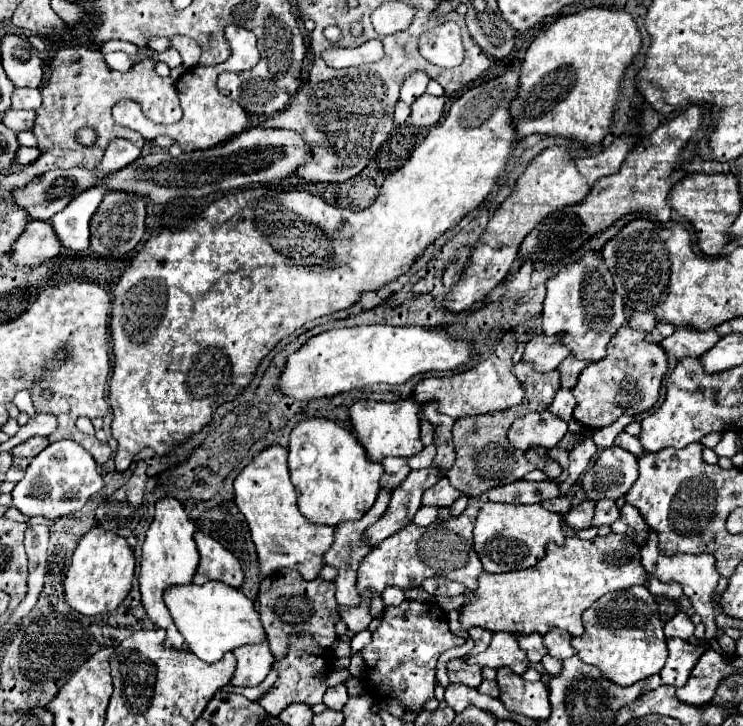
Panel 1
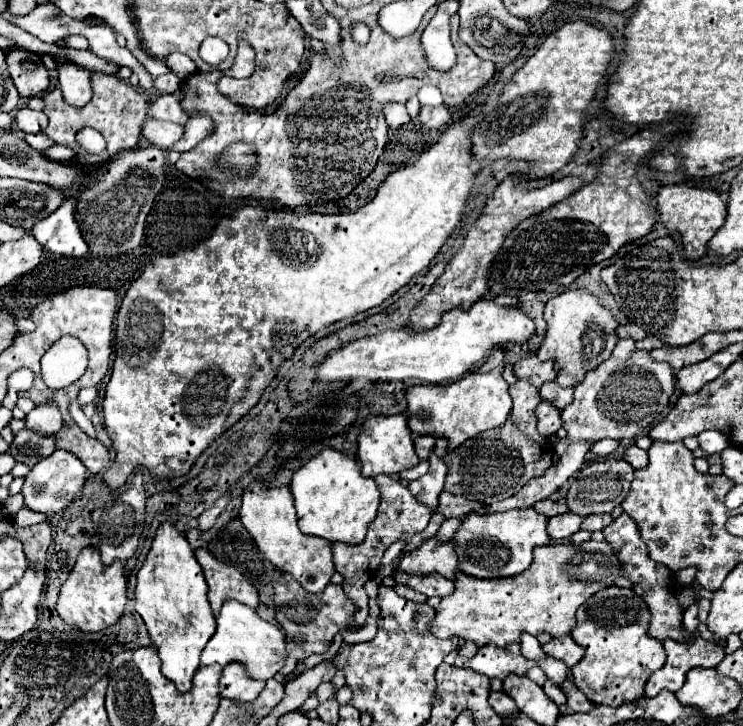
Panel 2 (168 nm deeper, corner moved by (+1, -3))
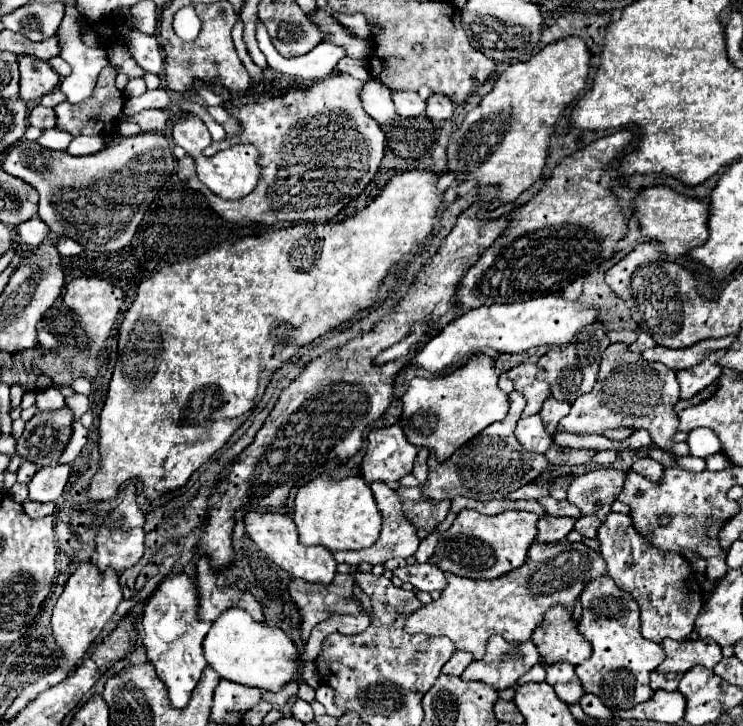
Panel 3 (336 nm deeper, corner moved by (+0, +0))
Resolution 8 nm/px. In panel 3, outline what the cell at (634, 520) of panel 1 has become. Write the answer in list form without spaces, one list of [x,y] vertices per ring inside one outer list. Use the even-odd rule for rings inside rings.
[[[611,512],[599,526],[599,552],[607,562],[609,576],[627,592],[635,596],[641,608],[641,634],[651,642],[663,638],[685,640],[693,632],[695,618],[703,606],[701,588],[693,584],[693,570],[681,554],[667,554],[653,548],[635,528],[627,514]],[[695,586],[695,596],[691,594]]]

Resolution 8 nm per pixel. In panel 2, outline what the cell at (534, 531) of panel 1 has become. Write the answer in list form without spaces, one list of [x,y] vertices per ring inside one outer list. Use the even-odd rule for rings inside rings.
[[[532,507],[492,515],[464,515],[460,527],[454,533],[454,551],[460,571],[478,579],[514,577],[526,571],[532,563],[534,547],[550,543],[546,523],[548,519],[536,513]]]

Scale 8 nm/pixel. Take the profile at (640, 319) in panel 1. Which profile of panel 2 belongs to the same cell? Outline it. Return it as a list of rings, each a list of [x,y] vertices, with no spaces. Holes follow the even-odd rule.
[[[628,323],[628,325],[620,325],[620,327],[616,329],[616,335],[618,335],[618,339],[630,337],[630,339],[638,341],[638,339],[644,339],[644,337],[646,337],[646,331],[640,329],[640,327],[634,325],[634,323]]]

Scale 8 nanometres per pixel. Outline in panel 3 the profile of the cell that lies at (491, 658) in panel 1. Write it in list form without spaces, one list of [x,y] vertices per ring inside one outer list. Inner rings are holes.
[[[491,636],[487,652],[481,660],[473,660],[461,674],[463,680],[481,680],[491,684],[495,690],[515,686],[517,680],[539,662],[535,644],[529,642],[507,642],[503,636]]]

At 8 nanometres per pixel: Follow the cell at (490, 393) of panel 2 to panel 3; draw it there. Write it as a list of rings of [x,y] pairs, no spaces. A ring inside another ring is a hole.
[[[477,354],[465,366],[447,376],[413,378],[403,394],[403,414],[399,418],[399,426],[411,444],[433,450],[441,462],[483,428],[503,420],[507,412],[509,394],[499,388],[495,360],[487,354]]]

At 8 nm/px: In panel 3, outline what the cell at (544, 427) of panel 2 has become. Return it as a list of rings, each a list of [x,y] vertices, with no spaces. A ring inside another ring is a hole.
[[[541,414],[521,418],[515,430],[515,436],[527,450],[535,450],[535,452],[547,452],[547,448],[553,444],[551,434],[541,422]]]

